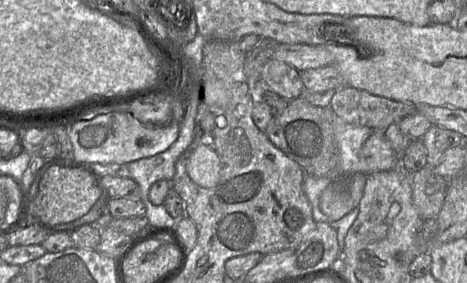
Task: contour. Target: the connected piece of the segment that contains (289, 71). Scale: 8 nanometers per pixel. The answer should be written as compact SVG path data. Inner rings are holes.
M275 58L269 59L264 65L262 76L273 92L289 102L299 98L305 89L301 73L291 65Z

